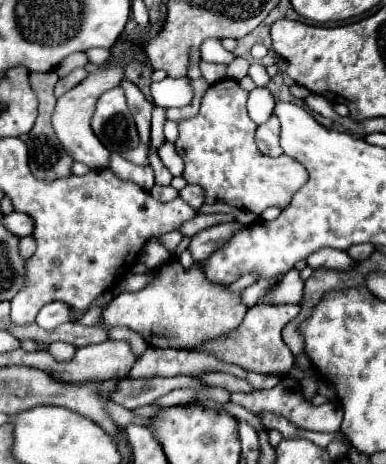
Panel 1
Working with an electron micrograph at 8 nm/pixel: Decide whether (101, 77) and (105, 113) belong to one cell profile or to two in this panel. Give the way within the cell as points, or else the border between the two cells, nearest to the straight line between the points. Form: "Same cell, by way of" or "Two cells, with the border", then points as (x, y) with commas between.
Two cells, with the border (110, 152), (99, 141), (95, 132), (92, 132), (91, 121), (99, 97), (105, 91), (120, 86)

